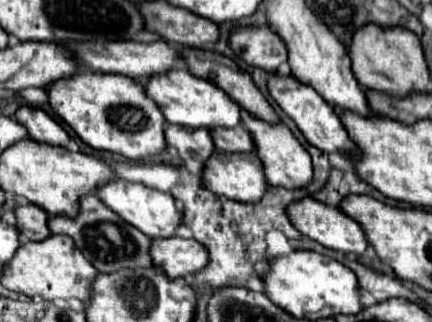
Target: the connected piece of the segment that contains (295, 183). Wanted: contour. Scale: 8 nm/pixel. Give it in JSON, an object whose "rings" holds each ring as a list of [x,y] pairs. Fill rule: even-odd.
{"rings":[[[242,111],[242,123],[254,135],[256,153],[258,153],[262,165],[264,165],[266,179],[268,179],[270,185],[276,185],[276,187],[284,187],[284,189],[294,191],[294,189],[302,189],[302,187],[306,187],[306,185],[312,183],[312,179],[314,179],[312,159],[310,159],[308,151],[298,143],[298,139],[292,135],[292,131],[286,125],[262,123],[254,115],[250,115],[248,111]]]}

